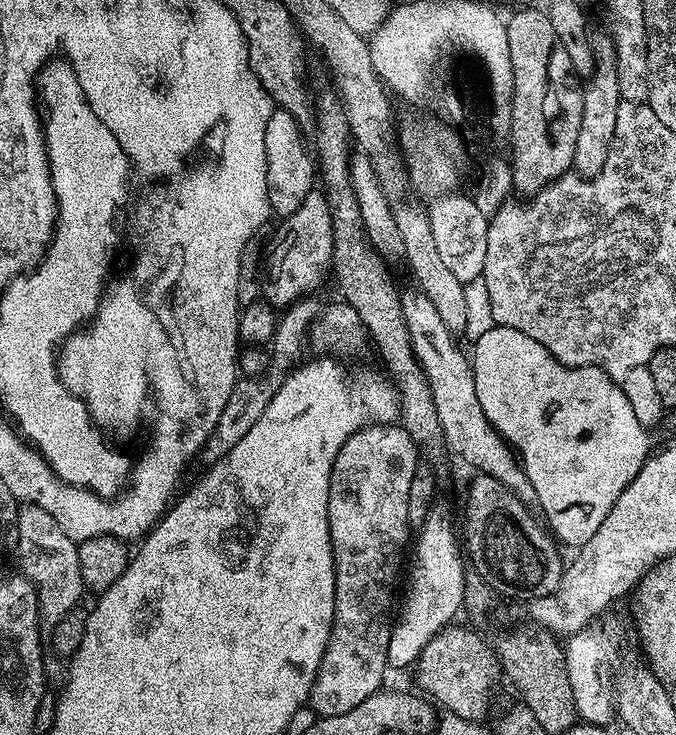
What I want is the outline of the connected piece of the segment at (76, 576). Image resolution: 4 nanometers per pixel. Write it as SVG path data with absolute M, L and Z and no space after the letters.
M25 504L16 513L18 538L14 556L20 559L19 571L36 588L40 605L40 618L45 625L55 626L70 610L80 603L80 595L86 589L82 582L82 570L78 566L77 541L46 510L33 504Z

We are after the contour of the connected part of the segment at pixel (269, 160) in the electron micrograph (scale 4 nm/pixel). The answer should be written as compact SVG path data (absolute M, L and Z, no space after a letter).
M276 110L268 117L266 126L266 170L268 171L268 201L272 207L272 216L283 218L294 214L306 194L314 191L314 160L310 148L304 145L302 126L289 112Z

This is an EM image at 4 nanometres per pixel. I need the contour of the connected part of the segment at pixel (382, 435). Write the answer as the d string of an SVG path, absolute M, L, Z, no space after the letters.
M396 422L382 424L371 428L363 428L360 432L350 434L346 442L342 442L342 450L338 450L338 458L332 463L330 474L330 490L328 491L328 525L330 526L330 542L332 543L332 557L334 558L334 622L330 630L330 638L326 650L322 654L322 662L318 666L318 674L312 683L310 707L317 717L346 714L346 710L354 710L358 702L366 702L373 694L381 691L384 672L389 671L388 666L388 639L392 633L394 623L394 608L392 612L392 595L396 592L396 579L400 576L400 559L404 556L404 547L409 547L410 525L406 514L406 502L410 498L410 478L414 478L418 463L418 449L416 443L406 434L406 430Z

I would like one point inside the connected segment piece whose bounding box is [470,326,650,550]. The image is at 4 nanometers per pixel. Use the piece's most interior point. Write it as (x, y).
(578, 442)

